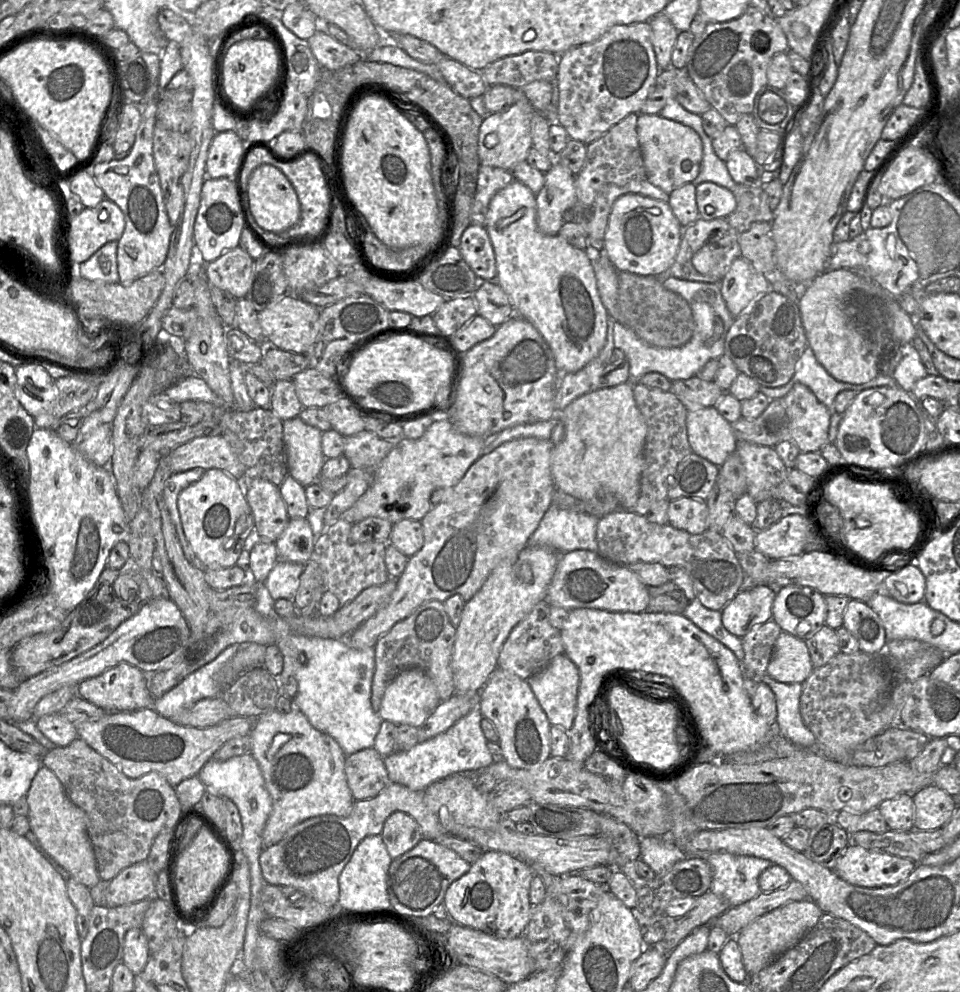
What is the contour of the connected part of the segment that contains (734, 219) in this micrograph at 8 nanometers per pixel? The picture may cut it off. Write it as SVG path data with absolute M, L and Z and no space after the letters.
M736 183L736 208L726 220L739 234L748 230L757 221L772 222L773 211L769 207L767 194L760 186Z

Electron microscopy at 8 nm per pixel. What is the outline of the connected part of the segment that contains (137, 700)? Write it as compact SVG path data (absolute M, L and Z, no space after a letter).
M120 663L99 676L83 680L77 685L77 694L106 712L125 712L149 708L156 700L147 689L146 674L129 663Z

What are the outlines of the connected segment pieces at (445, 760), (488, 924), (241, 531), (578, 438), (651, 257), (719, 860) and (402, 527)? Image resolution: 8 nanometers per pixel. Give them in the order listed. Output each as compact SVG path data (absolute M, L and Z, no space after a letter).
M479 707L472 709L451 728L427 741L418 742L406 752L393 752L383 758L391 783L423 792L429 785L459 773L475 773L493 763L482 729Z
M484 851L469 871L448 887L443 904L448 917L465 927L484 931L498 938L521 936L533 905L529 892L535 873L521 858L501 851Z
M220 469L205 470L203 476L178 495L178 509L187 541L203 567L231 567L243 551L254 519L242 483Z
M624 382L614 387L598 388L578 397L557 414L564 424L565 435L552 451L554 484L562 492L590 504L590 509L585 509L585 512L598 518L617 510L633 509L640 495L647 425L636 405L632 386Z
M627 193L613 203L604 238L604 252L618 271L659 275L675 261L684 228L668 202Z
M713 853L707 857L707 861L713 870L710 891L726 900L730 907L738 906L762 893L759 887L759 876L773 865L771 861L763 858L730 853Z
M403 519L395 523L389 543L407 557L415 555L424 545L421 521Z

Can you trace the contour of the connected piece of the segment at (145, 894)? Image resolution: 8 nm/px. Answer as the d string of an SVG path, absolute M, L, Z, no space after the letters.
M146 860L123 869L108 882L105 906L115 908L152 898L156 875Z

